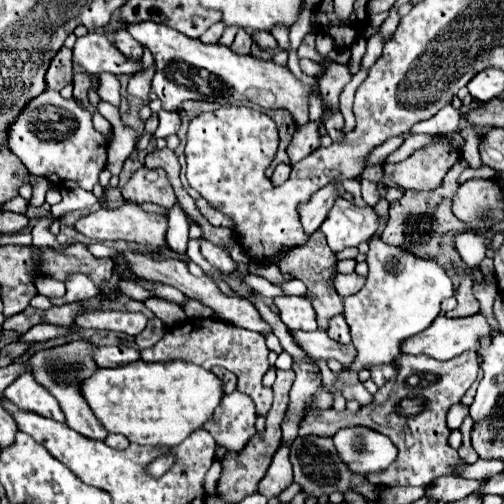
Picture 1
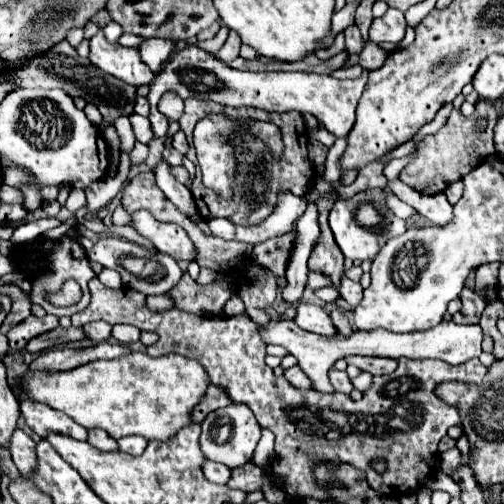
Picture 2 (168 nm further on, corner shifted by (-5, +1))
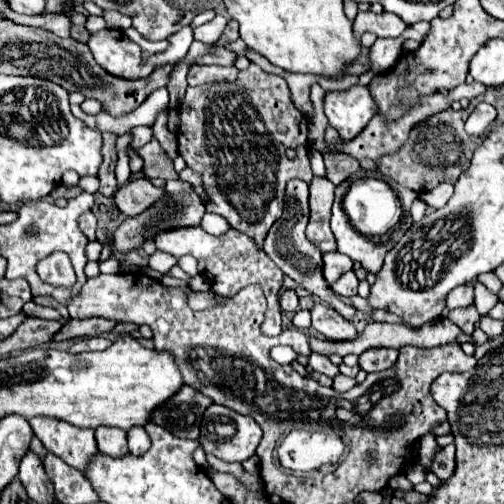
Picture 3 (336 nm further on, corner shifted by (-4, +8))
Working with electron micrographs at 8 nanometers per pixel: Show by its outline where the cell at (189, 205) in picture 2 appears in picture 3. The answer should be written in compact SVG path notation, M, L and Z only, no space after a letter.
M166 106L164 110L158 112L156 116L156 122L152 126L152 132L154 136L158 138L158 142L162 144L162 148L166 150L166 154L170 158L176 158L178 156L178 146L176 146L176 134L172 134L168 128L166 128L166 122L168 122L168 112L170 112L170 106Z

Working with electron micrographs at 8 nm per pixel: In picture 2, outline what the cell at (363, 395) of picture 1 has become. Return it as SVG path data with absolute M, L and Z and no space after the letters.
M331 369L331 371L329 371L329 379L331 379L335 391L339 391L339 393L351 393L351 391L355 389L353 383L351 383L351 379L349 379L349 375L347 375L345 371Z

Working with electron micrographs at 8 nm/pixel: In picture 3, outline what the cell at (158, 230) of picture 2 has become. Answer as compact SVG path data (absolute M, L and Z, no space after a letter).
M200 226L198 228L178 228L178 230L170 230L170 232L160 232L156 236L156 248L172 254L174 258L180 258L182 254L194 256L198 260L198 274L208 278L210 290L216 296L228 296L230 298L248 284L260 286L266 300L268 300L266 318L264 318L260 328L262 328L264 336L278 336L282 332L280 290L284 284L284 274L262 250L256 248L256 244L248 236L244 236L232 228L222 236L212 236L212 234L204 232Z

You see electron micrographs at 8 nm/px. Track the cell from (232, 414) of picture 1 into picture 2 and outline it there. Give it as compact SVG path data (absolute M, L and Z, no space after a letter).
M231 403L229 407L209 413L205 417L205 421L201 423L201 427L203 427L201 449L203 449L205 457L209 461L219 461L231 469L245 465L253 457L253 451L261 437L261 427L259 427L253 411L249 411L249 407L245 407L245 403Z

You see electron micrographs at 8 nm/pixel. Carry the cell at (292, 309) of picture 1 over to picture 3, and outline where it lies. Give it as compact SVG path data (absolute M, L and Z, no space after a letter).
M316 304L312 310L312 328L322 334L326 340L342 342L342 340L354 340L358 336L354 324L346 318L342 318L334 308Z

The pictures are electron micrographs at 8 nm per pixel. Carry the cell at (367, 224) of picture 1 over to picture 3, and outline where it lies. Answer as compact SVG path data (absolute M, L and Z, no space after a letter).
M344 182L336 188L336 200L334 200L334 208L332 208L332 232L338 244L338 252L350 256L354 262L360 262L362 268L366 268L372 274L378 274L382 264L384 264L384 256L380 256L380 252L376 252L376 244L372 244L372 240L368 240L366 236L360 236L360 232L356 232L352 228L352 224L348 224L348 216L344 216L342 204L340 200L344 198Z

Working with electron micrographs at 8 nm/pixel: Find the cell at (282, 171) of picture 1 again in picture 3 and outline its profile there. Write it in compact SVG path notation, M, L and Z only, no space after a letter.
M206 214L206 216L202 218L202 228L204 228L208 234L220 236L220 234L224 234L224 232L228 230L228 222L226 222L222 216L218 216L218 214Z

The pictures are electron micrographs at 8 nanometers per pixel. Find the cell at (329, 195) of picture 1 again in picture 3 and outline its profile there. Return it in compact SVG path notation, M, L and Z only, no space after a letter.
M286 290L280 298L280 306L284 312L296 312L298 310L298 296L294 290Z

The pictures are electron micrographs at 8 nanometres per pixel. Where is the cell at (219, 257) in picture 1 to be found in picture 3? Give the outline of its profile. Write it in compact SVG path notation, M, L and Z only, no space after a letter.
M328 252L324 254L324 276L328 284L332 284L340 274L352 270L352 260L340 252Z

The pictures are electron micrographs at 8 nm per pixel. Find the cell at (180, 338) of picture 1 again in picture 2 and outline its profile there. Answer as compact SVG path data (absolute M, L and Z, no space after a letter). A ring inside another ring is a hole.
M95 277L89 281L89 291L91 291L91 303L85 311L79 311L71 317L73 327L83 327L85 323L91 321L107 321L109 325L117 323L127 323L135 325L141 331L155 331L159 335L159 341L147 349L149 355L167 355L167 353L177 353L185 355L191 359L197 359L205 371L211 377L211 383L221 385L233 403L245 403L249 409L255 413L257 421L261 427L267 427L275 433L275 455L277 461L271 463L271 473L275 477L275 483L289 495L291 501L301 503L307 497L315 497L319 501L325 499L323 489L317 485L317 481L311 477L311 459L333 459L333 461L347 461L357 469L363 469L367 475L369 485L375 491L381 491L387 497L395 497L395 493L407 493L419 489L429 475L435 473L437 461L439 461L439 441L447 435L447 429L451 425L459 425L459 409L443 403L443 399L437 397L435 389L441 383L449 381L459 381L467 385L479 385L483 377L487 375L487 367L479 363L477 357L469 359L467 363L461 365L449 365L445 361L437 359L423 359L423 361L413 361L407 357L399 359L399 367L381 377L373 377L371 389L363 393L361 401L353 401L345 393L319 393L319 391L301 391L289 385L287 379L277 379L273 375L273 369L265 363L265 343L261 341L257 333L257 325L247 317L247 315L233 315L233 317L213 317L213 315L193 315L185 313L179 309L169 309L163 313L153 313L145 305L145 295L137 293L129 287L119 287L119 289L109 289L103 287L103 283ZM381 459L385 463L385 471L379 473L373 463Z

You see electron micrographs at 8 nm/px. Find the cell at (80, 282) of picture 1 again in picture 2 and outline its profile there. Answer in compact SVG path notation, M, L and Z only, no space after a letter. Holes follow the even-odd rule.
M39 237L39 239L31 241L27 247L17 249L17 259L15 259L15 261L19 263L19 267L23 267L23 259L29 259L31 253L37 251L37 249L45 251L45 271L47 271L47 273L45 273L43 277L37 277L37 279L31 281L31 285L33 285L31 301L33 301L33 303L39 303L47 313L53 313L53 315L57 315L57 317L73 315L73 313L77 313L77 311L83 311L83 309L89 305L89 287L87 287L87 283L89 283L89 279L95 277L95 271L89 267L89 259L87 259L87 253L83 251L83 247L81 247L75 239L71 239L71 237L61 237L61 239L57 239L57 241ZM67 279L75 279L75 281L81 285L83 297L81 297L81 301L75 303L75 305L69 305L69 307L55 307L53 303L49 303L47 295L49 295L49 293L57 293L57 291L63 287L63 283L65 283Z

